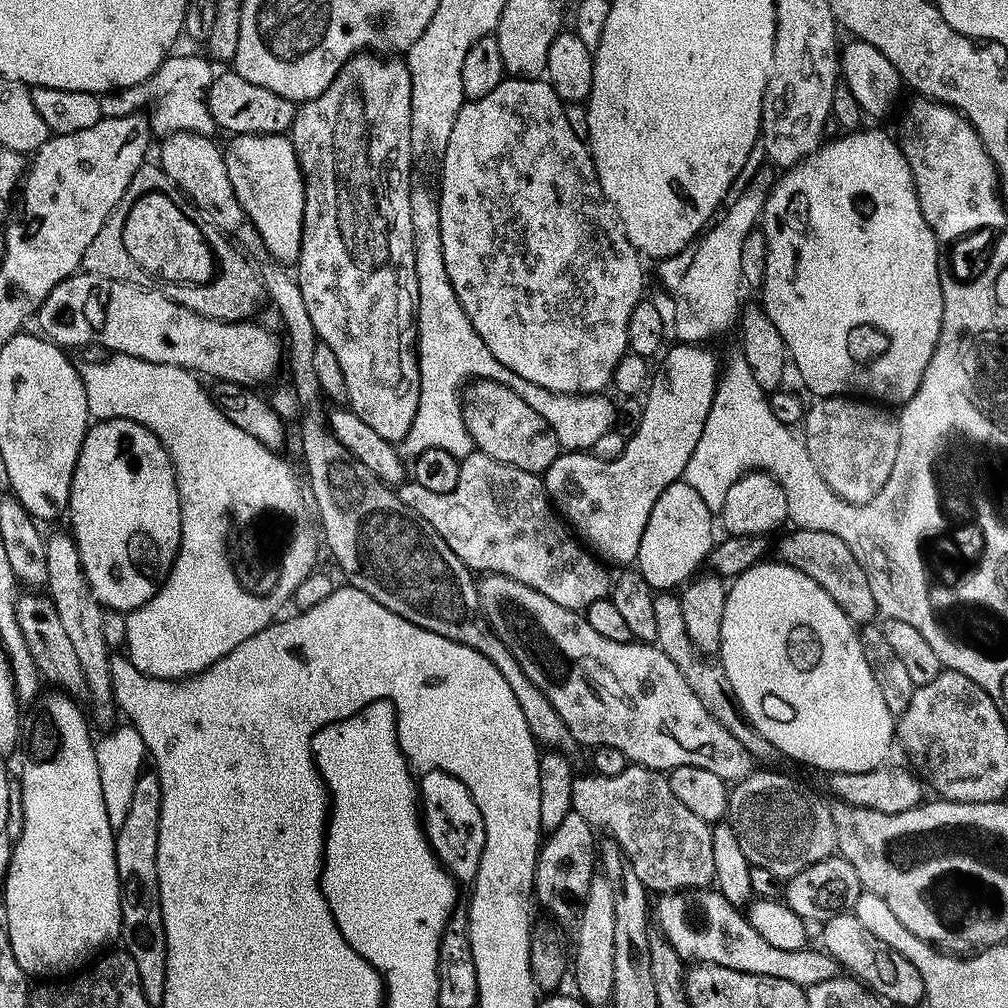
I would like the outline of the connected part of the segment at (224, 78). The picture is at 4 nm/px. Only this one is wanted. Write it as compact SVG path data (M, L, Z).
M228 70L221 76L220 73L213 75L212 85L208 88L208 109L217 129L225 128L228 134L245 136L287 133L296 117L297 105L282 98L282 94L266 90L266 86L254 86L254 82L246 82L246 78L242 78L234 70Z

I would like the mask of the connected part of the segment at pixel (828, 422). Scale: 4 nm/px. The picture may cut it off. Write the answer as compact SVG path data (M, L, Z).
M851 395L846 396L825 396L816 398L807 405L804 419L802 421L802 439L804 445L808 447L810 458L814 458L814 466L818 466L818 474L822 474L822 478L826 482L826 486L830 486L830 490L834 490L834 494L838 494L838 498L842 498L848 504L865 504L870 502L882 490L882 486L886 486L886 482L892 479L892 471L894 470L894 462L898 462L898 450L900 449L900 422L895 415L892 416L887 407L881 406L876 402L869 402L864 398L853 398Z

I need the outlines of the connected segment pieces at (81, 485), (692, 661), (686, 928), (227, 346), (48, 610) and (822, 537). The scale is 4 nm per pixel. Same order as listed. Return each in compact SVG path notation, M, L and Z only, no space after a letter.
M117 418L96 420L89 427L70 486L66 520L72 523L70 534L78 546L86 582L105 609L130 613L160 589L180 549L182 510L172 460L160 439L146 425Z
M664 590L656 596L654 622L658 622L655 643L664 651L666 658L670 658L670 662L674 662L678 670L682 670L686 682L690 682L690 690L698 694L698 702L702 702L702 706L706 706L706 710L710 710L710 714L714 714L714 718L718 718L718 722L722 722L722 726L726 726L726 730L730 730L730 734L734 734L734 738L738 738L738 742L746 746L752 757L773 755L772 743L762 738L762 734L758 734L752 723L744 717L744 712L740 709L740 701L734 694L734 686L730 686L730 678L726 678L724 673L723 664L715 659L706 658L705 653L701 652L700 647L690 638L686 630L686 621L682 618L679 595Z
M711 887L690 888L682 892L665 892L654 904L654 918L660 922L659 931L669 940L684 962L698 964L717 964L730 970L742 970L746 974L762 974L770 978L786 978L786 982L794 982L794 986L808 989L818 982L826 982L830 978L841 975L840 964L831 954L820 946L809 946L802 950L778 950L778 946L770 946L754 926L750 926L747 915L730 902L724 895Z
M77 274L68 276L62 282L58 282L58 286L54 286L54 290L50 290L50 294L46 294L46 298L40 303L40 309L36 311L34 317L35 323L40 323L39 331L45 340L52 341L53 344L59 344L65 349L80 347L80 350L87 349L88 345L96 344L105 353L119 354L122 356L133 356L134 358L142 358L146 362L158 362L159 364L173 364L179 368L187 368L188 371L199 374L201 377L213 376L213 381L219 382L229 380L235 384L246 384L249 386L261 386L282 366L282 340L279 335L272 336L272 332L268 328L263 328L260 324L252 324L251 319L247 320L215 320L214 318L206 318L202 314L198 314L194 310L190 310L179 299L171 300L168 296L163 296L160 292L151 292L148 288L139 288L136 282L127 280L108 280L105 277L98 277L91 274Z
M17 595L16 613L18 614L18 626L22 629L22 638L26 638L26 646L30 649L30 658L38 666L41 677L45 681L50 680L59 691L73 697L80 698L87 693L86 678L82 674L82 662L78 662L78 654L74 651L74 645L58 618L58 610L52 604L47 595L24 596Z
M796 528L792 530L789 536L784 536L780 540L779 559L786 564L792 564L798 570L826 590L834 602L857 626L871 624L877 619L878 609L874 602L874 593L870 590L870 582L866 578L866 570L854 558L854 550L838 538L838 534L826 534L826 530L806 530L805 528Z

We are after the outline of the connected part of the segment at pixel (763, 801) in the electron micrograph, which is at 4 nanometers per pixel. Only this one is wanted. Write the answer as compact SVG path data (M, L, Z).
M754 770L744 780L739 781L731 789L728 797L727 819L738 838L738 846L742 846L742 854L746 854L748 863L766 866L776 876L791 878L806 866L819 860L825 860L837 851L836 826L832 817L832 804L824 801L812 788L807 788L800 780L792 776L783 776L780 772L760 772Z

